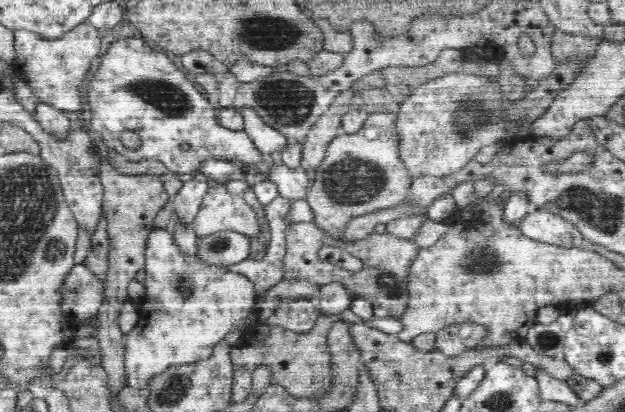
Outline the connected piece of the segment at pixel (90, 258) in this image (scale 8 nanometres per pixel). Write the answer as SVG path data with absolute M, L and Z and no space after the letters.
M104 212L99 219L99 225L97 229L93 231L92 236L92 247L90 248L87 257L84 259L82 264L89 268L97 278L99 282L104 285L104 281L109 269L109 236L107 231L107 220L104 216Z

